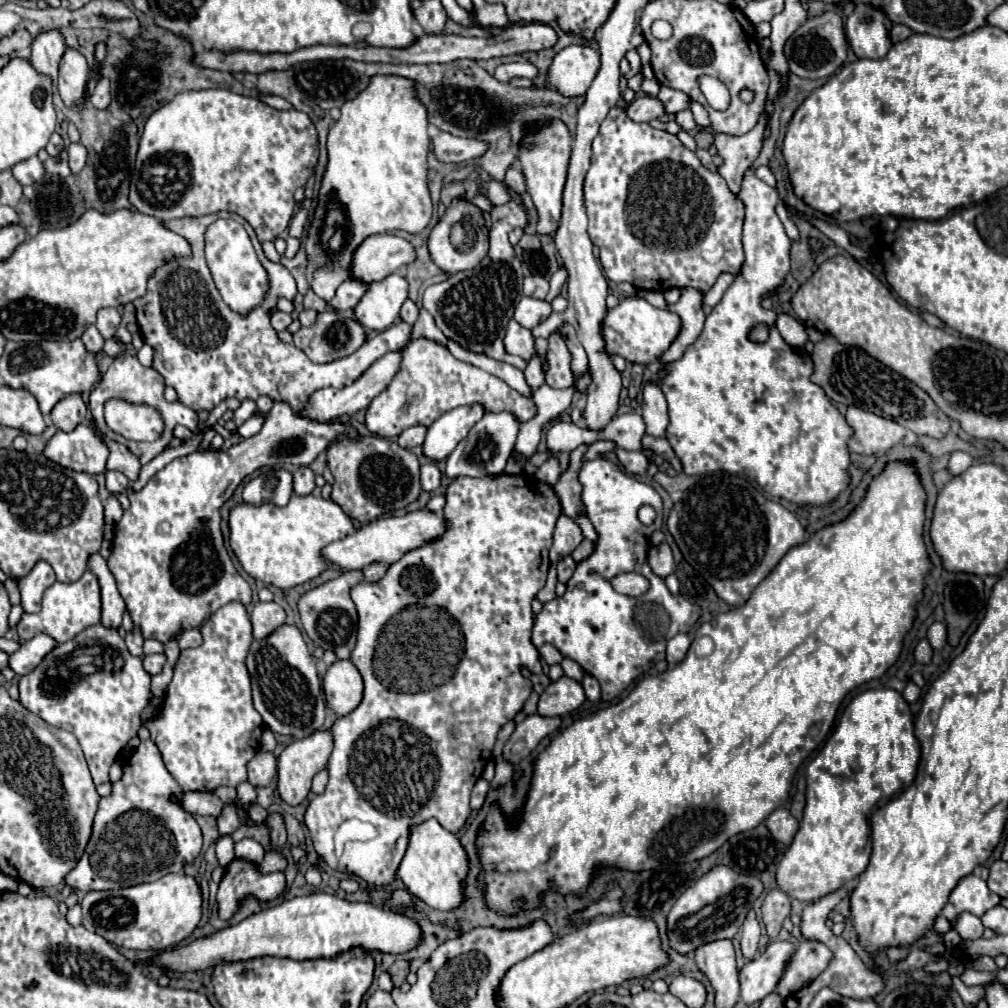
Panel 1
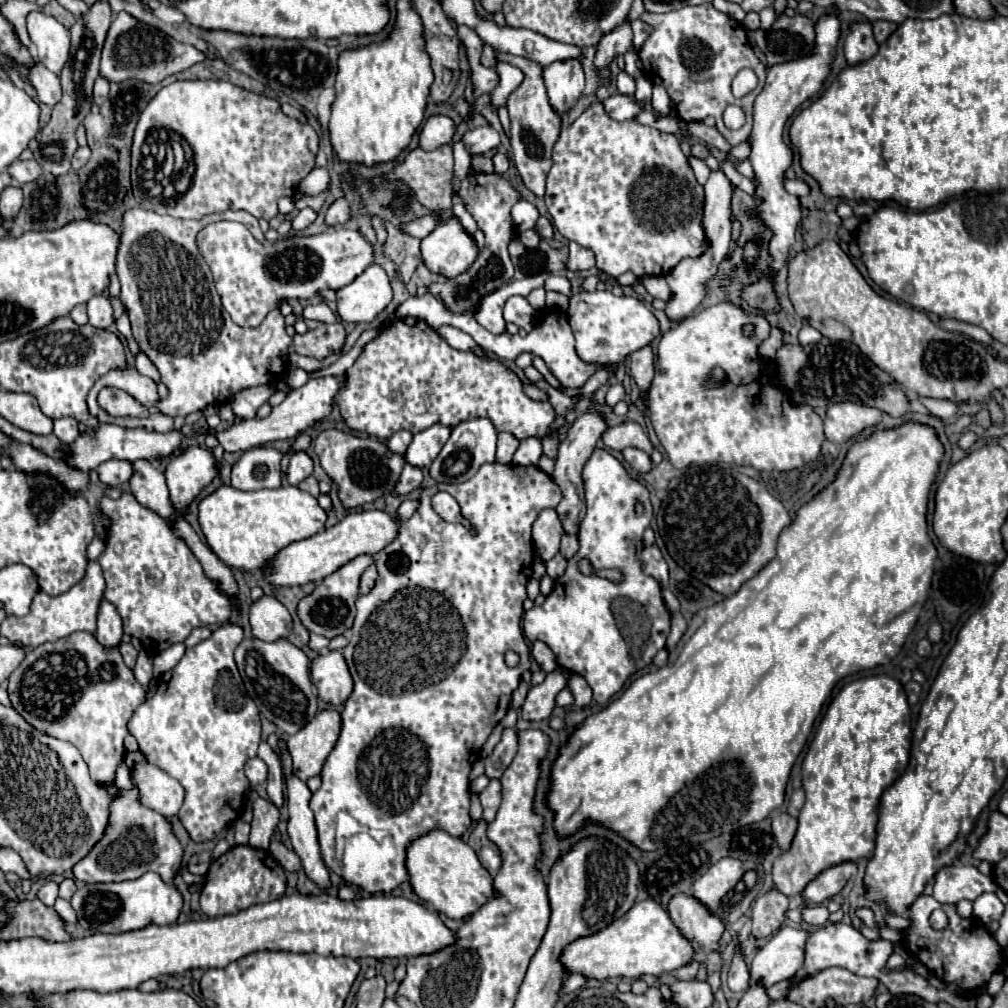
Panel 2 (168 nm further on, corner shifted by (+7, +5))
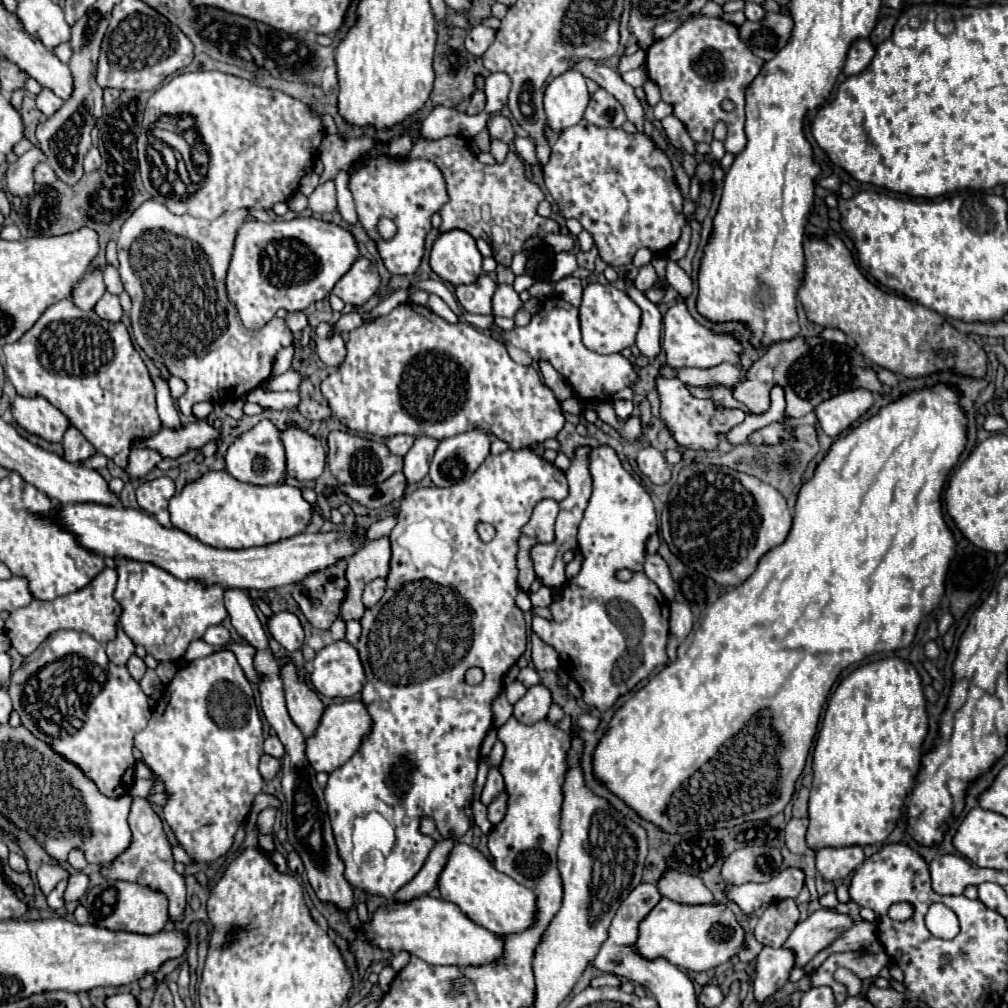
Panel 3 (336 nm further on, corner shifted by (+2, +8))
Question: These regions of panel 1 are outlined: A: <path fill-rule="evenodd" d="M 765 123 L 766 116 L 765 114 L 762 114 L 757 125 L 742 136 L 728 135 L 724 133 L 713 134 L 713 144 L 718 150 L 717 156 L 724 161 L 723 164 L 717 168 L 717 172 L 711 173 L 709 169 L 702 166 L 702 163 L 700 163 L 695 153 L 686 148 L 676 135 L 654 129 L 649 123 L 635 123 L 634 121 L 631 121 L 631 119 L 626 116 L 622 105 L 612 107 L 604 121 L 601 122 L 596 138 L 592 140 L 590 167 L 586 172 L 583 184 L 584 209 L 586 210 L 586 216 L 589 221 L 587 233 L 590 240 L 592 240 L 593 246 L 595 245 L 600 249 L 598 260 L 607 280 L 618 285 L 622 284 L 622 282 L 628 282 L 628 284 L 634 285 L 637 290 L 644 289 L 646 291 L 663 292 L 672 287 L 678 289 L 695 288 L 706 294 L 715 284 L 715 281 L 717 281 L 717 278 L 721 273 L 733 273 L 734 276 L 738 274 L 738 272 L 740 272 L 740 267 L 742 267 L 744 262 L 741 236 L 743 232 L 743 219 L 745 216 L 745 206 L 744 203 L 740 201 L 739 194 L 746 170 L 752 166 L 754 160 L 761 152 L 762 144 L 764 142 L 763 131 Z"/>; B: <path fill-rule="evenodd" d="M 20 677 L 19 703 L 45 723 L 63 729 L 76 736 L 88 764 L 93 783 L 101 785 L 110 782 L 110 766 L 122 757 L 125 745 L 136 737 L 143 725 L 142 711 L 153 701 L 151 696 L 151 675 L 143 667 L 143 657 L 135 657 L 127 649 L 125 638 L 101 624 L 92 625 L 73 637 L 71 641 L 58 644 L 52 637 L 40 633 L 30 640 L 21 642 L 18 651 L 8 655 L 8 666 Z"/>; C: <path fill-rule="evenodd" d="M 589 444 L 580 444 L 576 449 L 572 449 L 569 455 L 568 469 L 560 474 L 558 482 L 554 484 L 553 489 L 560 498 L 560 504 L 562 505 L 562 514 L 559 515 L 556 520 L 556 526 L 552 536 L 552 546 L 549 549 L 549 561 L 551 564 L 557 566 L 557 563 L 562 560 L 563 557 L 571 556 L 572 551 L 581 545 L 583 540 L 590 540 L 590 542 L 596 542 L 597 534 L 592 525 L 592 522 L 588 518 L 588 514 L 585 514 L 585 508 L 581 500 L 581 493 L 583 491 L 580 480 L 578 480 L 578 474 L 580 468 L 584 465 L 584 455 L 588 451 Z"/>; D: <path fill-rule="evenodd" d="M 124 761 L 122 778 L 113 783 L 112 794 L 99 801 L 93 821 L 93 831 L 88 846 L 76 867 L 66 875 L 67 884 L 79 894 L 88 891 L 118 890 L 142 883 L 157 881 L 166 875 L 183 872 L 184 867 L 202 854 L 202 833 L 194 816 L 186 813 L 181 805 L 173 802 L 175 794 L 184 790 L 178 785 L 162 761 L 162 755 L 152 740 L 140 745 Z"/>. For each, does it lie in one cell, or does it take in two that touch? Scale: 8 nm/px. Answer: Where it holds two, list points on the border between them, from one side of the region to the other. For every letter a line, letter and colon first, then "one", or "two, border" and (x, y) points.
A: two, border (716, 172), (722, 177), (727, 187), (738, 196)
B: two, border (59, 644), (29, 672), (20, 677)
C: two, border (562, 512), (577, 525), (585, 539)
D: one

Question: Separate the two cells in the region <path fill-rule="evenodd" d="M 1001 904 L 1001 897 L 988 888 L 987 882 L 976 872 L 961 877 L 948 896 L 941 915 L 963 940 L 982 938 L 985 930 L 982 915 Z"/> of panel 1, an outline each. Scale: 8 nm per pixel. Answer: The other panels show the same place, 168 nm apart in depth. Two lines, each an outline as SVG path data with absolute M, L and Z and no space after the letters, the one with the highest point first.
M976 872L966 877L961 877L956 887L948 896L948 902L944 905L941 915L948 922L955 920L960 913L970 912L978 918L988 909L1001 904L1001 897L988 888L987 882Z
M970 912L960 913L951 921L951 927L957 931L963 940L975 940L982 938L985 930L981 918Z

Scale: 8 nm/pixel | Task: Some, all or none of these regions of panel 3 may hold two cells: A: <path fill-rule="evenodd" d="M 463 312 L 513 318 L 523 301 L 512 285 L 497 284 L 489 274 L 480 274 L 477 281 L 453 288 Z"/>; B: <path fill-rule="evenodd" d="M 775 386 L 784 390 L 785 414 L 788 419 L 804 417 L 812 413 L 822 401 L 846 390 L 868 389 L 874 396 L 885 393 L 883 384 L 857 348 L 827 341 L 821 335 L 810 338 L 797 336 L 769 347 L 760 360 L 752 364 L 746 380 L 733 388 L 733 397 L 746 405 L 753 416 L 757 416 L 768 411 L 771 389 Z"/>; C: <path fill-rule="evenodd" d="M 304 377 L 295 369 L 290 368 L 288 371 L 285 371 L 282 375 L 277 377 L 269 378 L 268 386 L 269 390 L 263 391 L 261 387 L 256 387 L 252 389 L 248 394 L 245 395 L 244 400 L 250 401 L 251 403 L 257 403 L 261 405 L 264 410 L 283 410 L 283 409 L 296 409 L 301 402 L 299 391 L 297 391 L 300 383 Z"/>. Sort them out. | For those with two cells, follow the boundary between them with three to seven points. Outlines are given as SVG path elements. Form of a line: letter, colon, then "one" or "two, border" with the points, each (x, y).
A: two, border (497, 284), (490, 298), (491, 313)
B: one
C: two, border (269, 390), (283, 390), (296, 390)

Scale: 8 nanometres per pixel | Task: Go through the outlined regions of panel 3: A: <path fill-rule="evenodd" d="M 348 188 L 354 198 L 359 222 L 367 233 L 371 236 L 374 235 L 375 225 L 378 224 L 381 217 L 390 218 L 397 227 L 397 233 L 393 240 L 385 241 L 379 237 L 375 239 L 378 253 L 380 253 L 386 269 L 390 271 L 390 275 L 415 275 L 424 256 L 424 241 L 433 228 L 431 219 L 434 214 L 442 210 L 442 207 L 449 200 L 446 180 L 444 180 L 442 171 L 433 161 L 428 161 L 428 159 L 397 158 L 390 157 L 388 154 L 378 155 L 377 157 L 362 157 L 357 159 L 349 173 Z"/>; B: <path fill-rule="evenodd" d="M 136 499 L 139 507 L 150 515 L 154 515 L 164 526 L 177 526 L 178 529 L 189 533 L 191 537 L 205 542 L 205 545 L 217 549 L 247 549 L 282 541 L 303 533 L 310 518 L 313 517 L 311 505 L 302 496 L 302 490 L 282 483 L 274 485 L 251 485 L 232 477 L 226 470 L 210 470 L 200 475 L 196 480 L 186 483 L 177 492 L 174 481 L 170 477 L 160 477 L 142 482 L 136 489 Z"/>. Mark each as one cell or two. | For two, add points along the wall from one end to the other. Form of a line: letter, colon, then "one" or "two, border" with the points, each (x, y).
A: one
B: two, border (176, 491), (169, 498), (166, 506), (171, 525)

